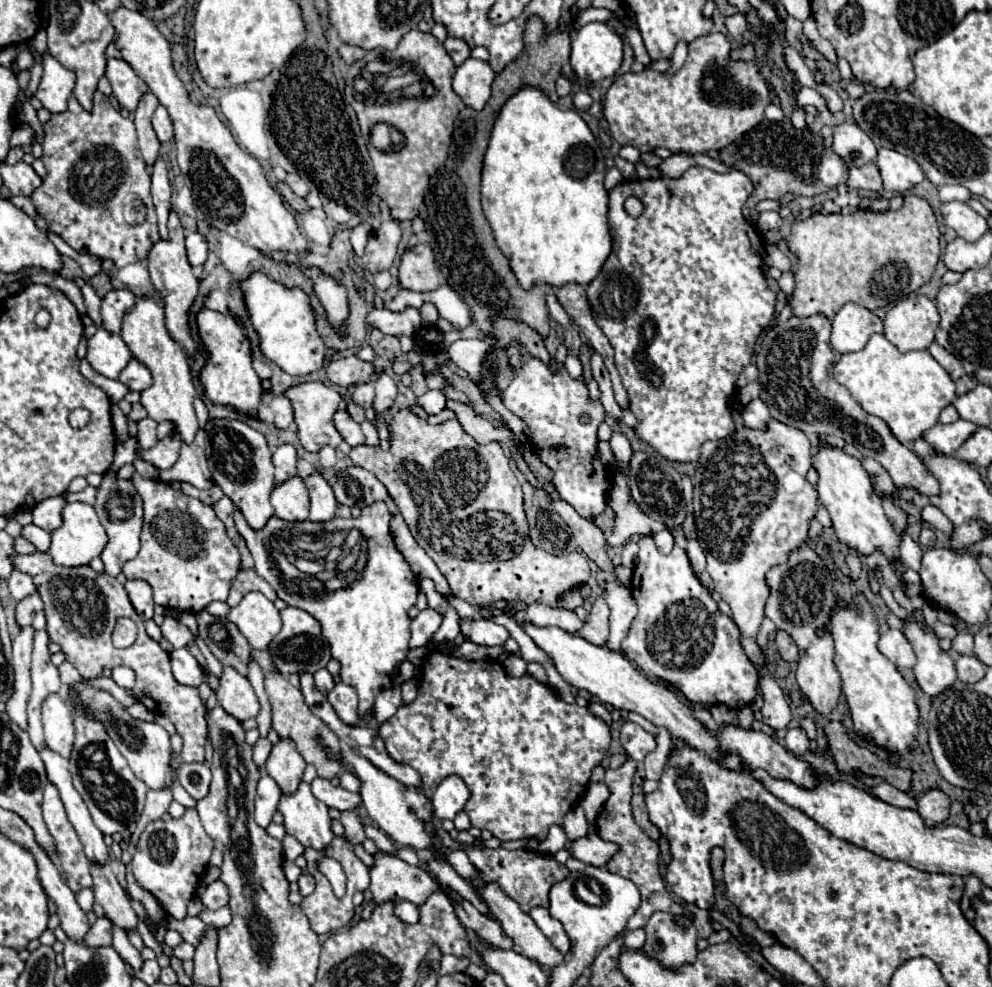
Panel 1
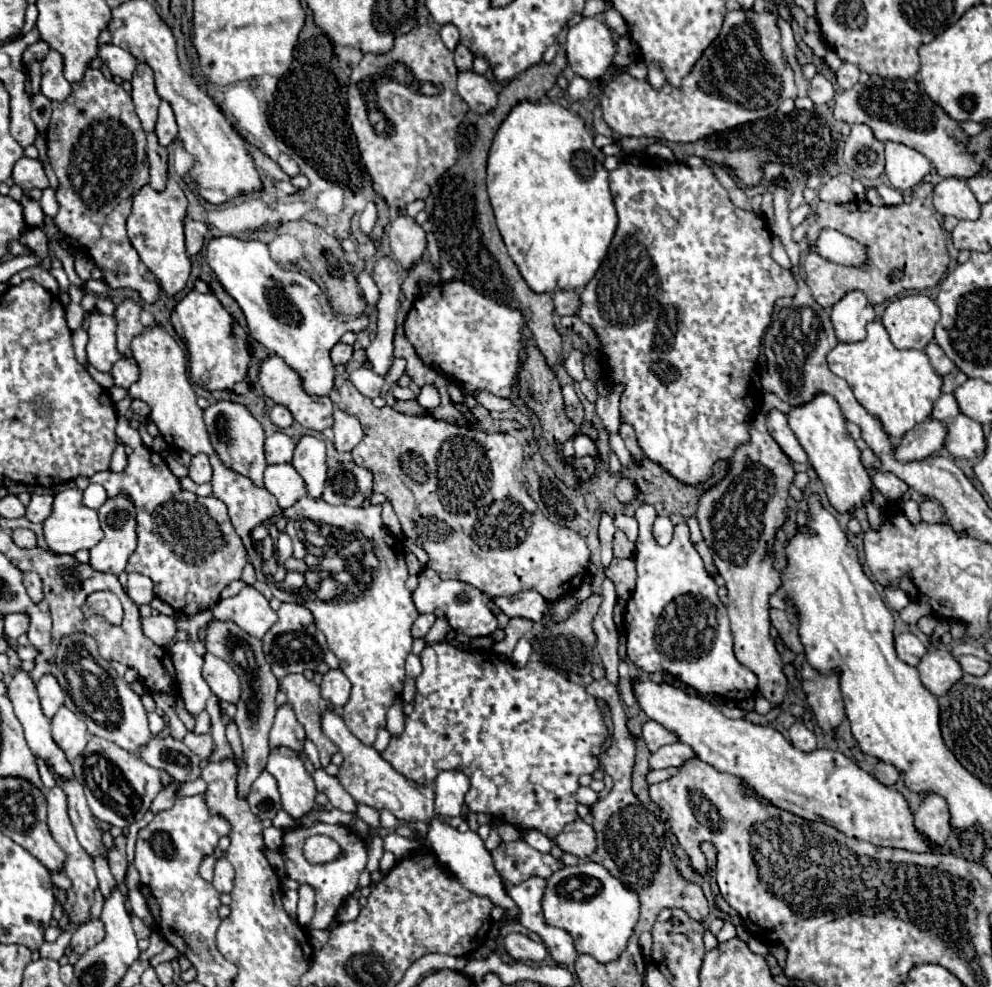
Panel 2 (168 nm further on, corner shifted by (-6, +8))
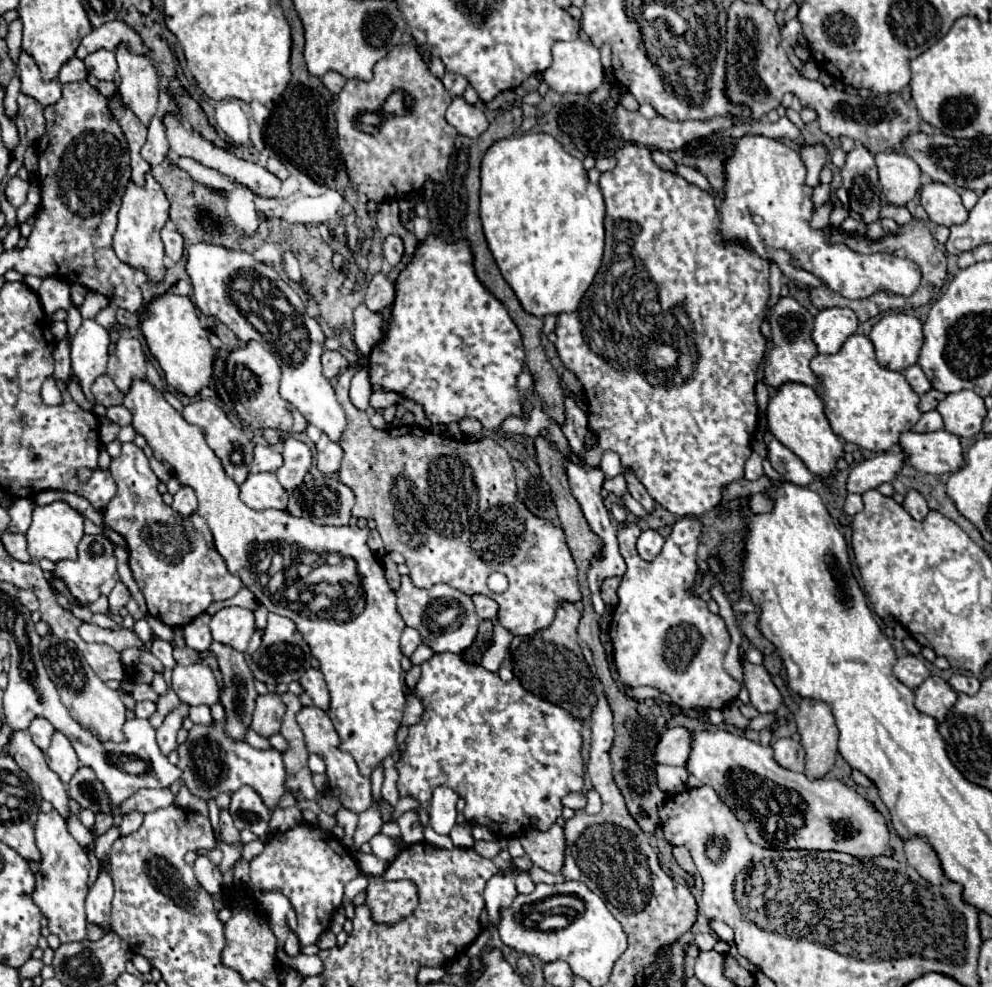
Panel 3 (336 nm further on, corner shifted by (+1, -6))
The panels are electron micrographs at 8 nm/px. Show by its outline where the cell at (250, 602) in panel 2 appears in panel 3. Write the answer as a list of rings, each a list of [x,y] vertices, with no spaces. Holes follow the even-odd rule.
[[[223,607],[211,617],[209,629],[211,629],[213,641],[219,641],[243,653],[247,651],[249,639],[255,633],[255,619],[249,609]]]

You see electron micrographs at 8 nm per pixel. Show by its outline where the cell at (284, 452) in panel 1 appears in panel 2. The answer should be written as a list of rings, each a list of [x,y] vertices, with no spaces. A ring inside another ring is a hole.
[[[276,431],[266,439],[266,461],[270,465],[280,465],[280,463],[290,463],[292,461],[292,449],[296,449],[296,441],[282,433]]]

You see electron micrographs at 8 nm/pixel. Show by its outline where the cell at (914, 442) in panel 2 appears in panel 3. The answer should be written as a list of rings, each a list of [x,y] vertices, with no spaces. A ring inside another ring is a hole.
[[[893,449],[889,453],[865,459],[851,469],[847,477],[847,491],[863,495],[865,491],[879,487],[885,481],[893,481],[903,461],[905,453],[901,449]]]

